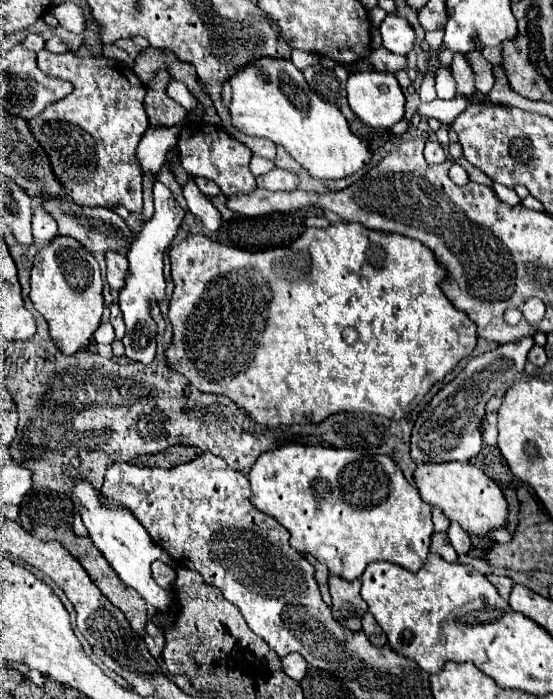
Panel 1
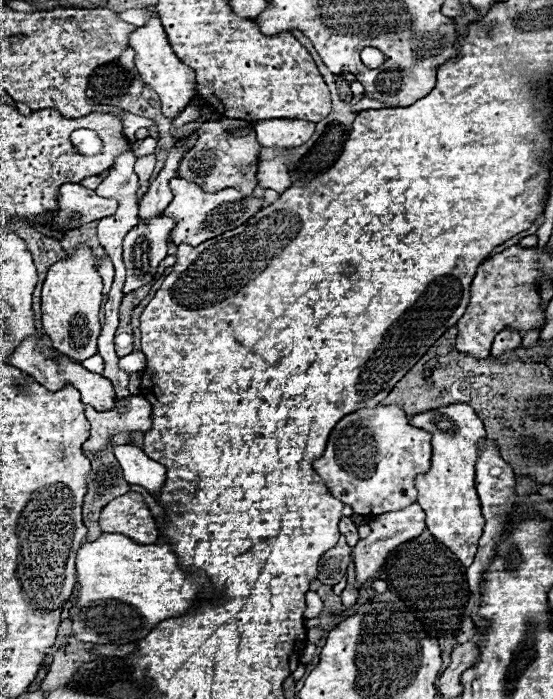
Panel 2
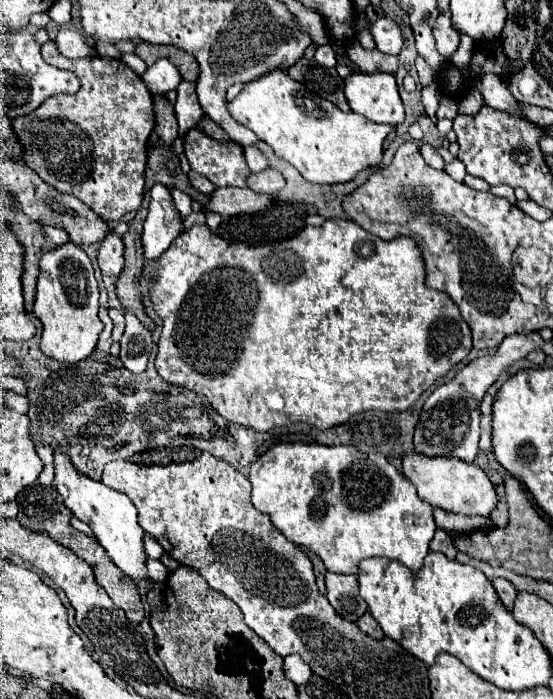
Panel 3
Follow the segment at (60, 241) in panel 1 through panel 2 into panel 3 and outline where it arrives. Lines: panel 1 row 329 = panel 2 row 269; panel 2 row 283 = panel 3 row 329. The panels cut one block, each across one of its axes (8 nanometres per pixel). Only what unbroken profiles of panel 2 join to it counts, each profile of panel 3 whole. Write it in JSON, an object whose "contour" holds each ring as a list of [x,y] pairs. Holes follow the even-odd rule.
{"contour":[[[66,242],[44,252],[38,268],[40,276],[36,286],[34,316],[44,324],[40,342],[42,352],[60,362],[78,362],[88,358],[96,348],[98,334],[104,328],[98,318],[98,282],[94,278],[94,268],[88,254],[80,246]]]}

